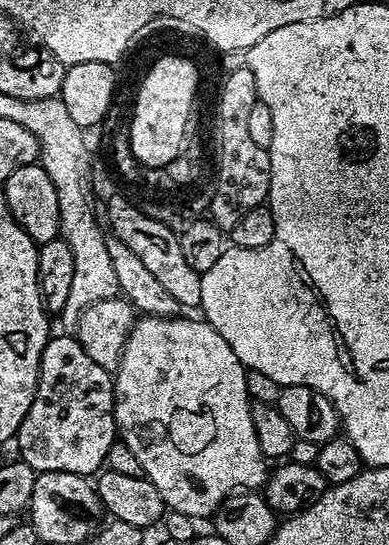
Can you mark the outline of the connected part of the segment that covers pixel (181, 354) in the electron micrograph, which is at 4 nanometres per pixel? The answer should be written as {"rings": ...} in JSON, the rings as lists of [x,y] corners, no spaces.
{"rings":[[[147,315],[139,318],[130,328],[130,335],[126,338],[126,344],[122,350],[122,359],[119,360],[117,372],[113,376],[114,426],[121,442],[126,443],[128,449],[132,449],[136,461],[140,461],[143,476],[150,479],[152,485],[156,485],[156,489],[162,495],[163,504],[169,510],[195,517],[210,514],[210,516],[213,516],[225,504],[227,498],[239,489],[261,488],[268,478],[268,463],[256,441],[256,433],[252,429],[252,417],[250,416],[252,400],[245,389],[247,368],[242,366],[242,363],[236,357],[236,353],[232,353],[232,345],[228,345],[228,341],[224,341],[224,337],[220,337],[220,333],[216,333],[214,327],[201,318],[198,318],[199,320],[186,318],[161,319],[155,315]]]}

